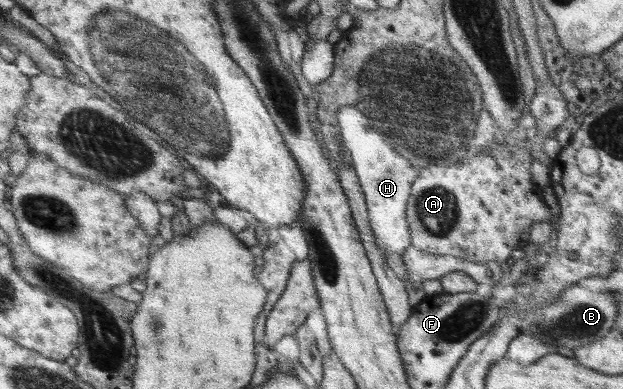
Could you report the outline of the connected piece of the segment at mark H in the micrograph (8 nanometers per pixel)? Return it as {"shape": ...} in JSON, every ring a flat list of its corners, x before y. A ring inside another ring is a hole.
{"shape":[[347,105,339,111,339,135,343,139,344,146,350,156,361,190,364,193,366,211,369,219,369,227,373,229,377,247,383,258,387,255,403,255,408,246,412,245,412,232,408,223,408,203,412,195,412,184,420,179,422,170,412,167,411,163,396,153,384,140,381,132,372,127,371,120,364,116,356,107]]}

